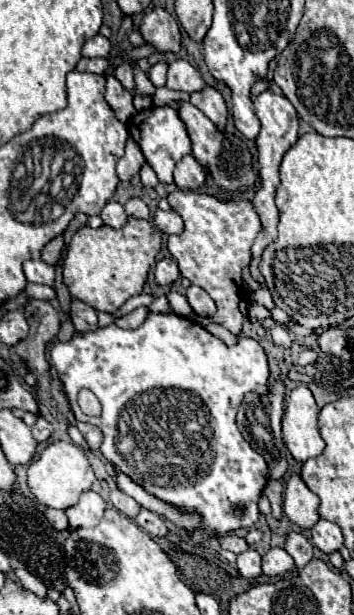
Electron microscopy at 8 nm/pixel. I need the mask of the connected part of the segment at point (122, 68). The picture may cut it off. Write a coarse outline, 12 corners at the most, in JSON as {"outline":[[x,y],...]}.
{"outline":[[129,63],[115,69],[115,77],[125,89],[133,89],[133,69]]}

